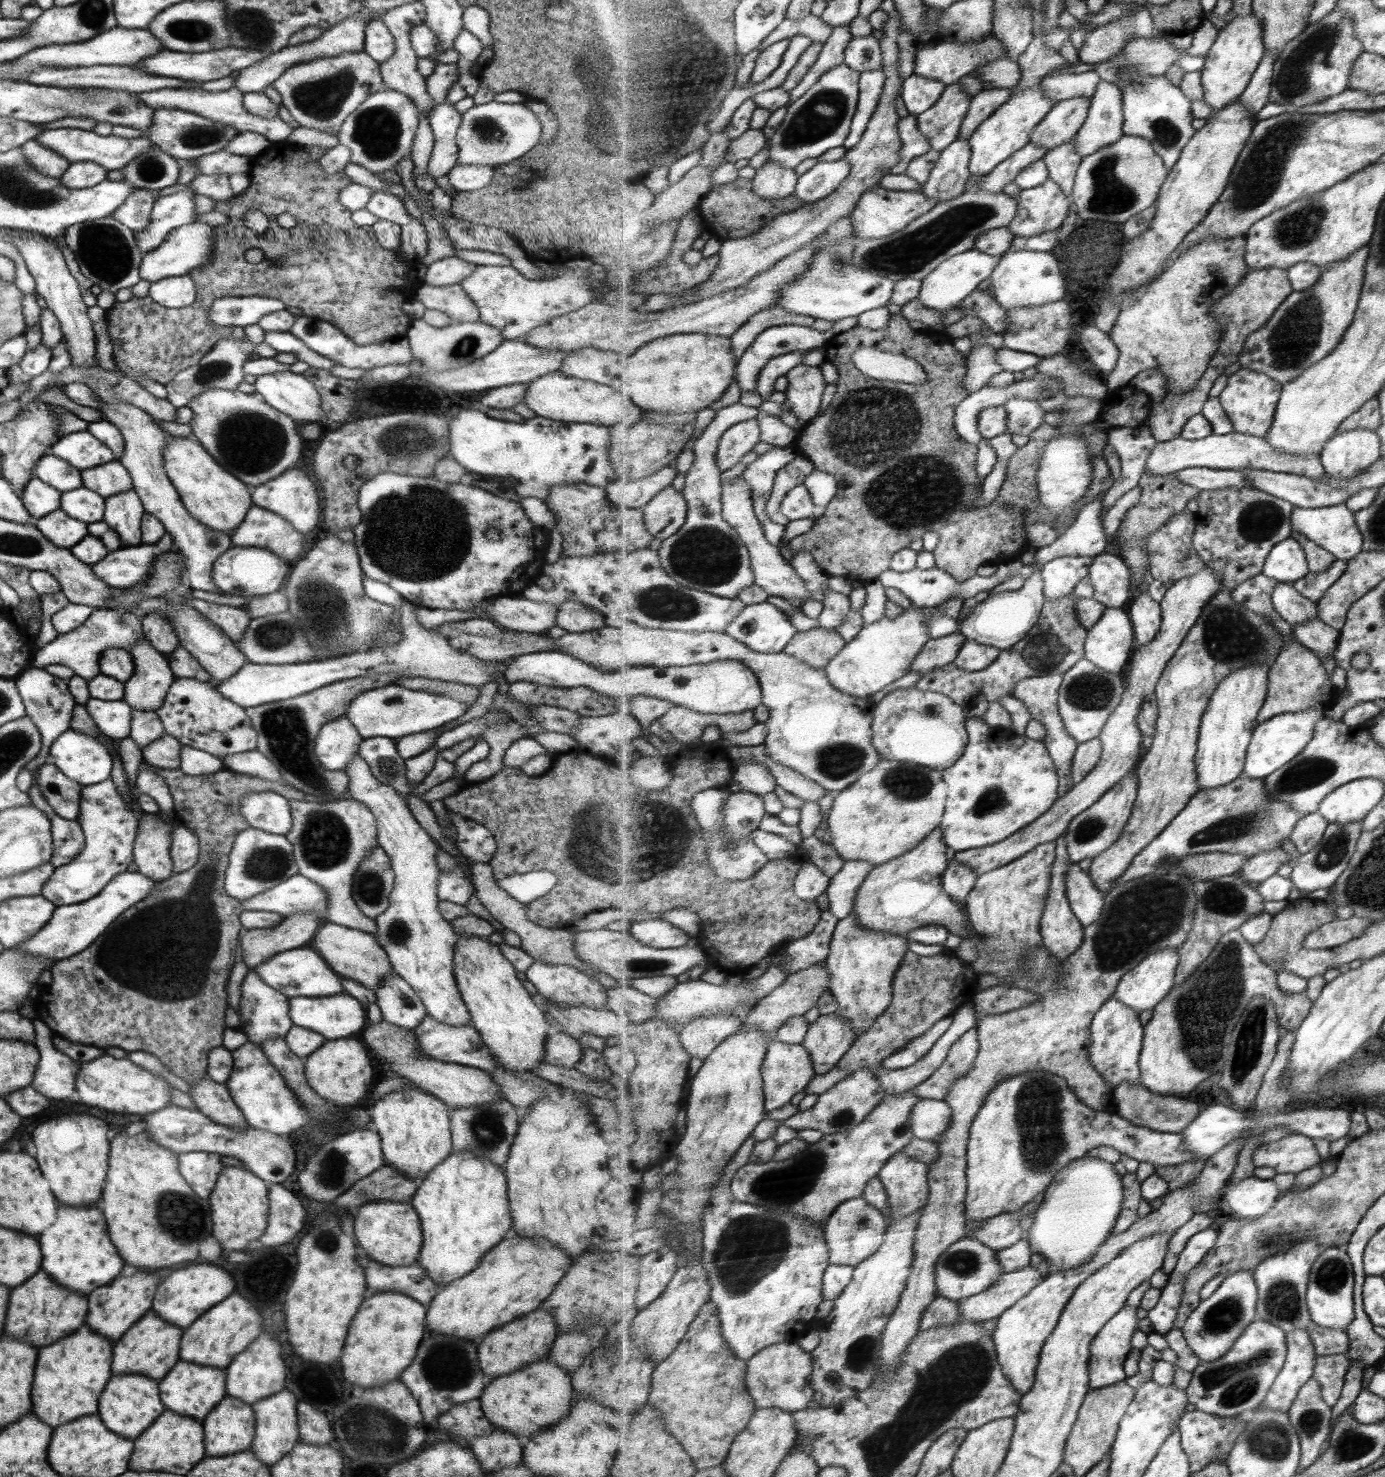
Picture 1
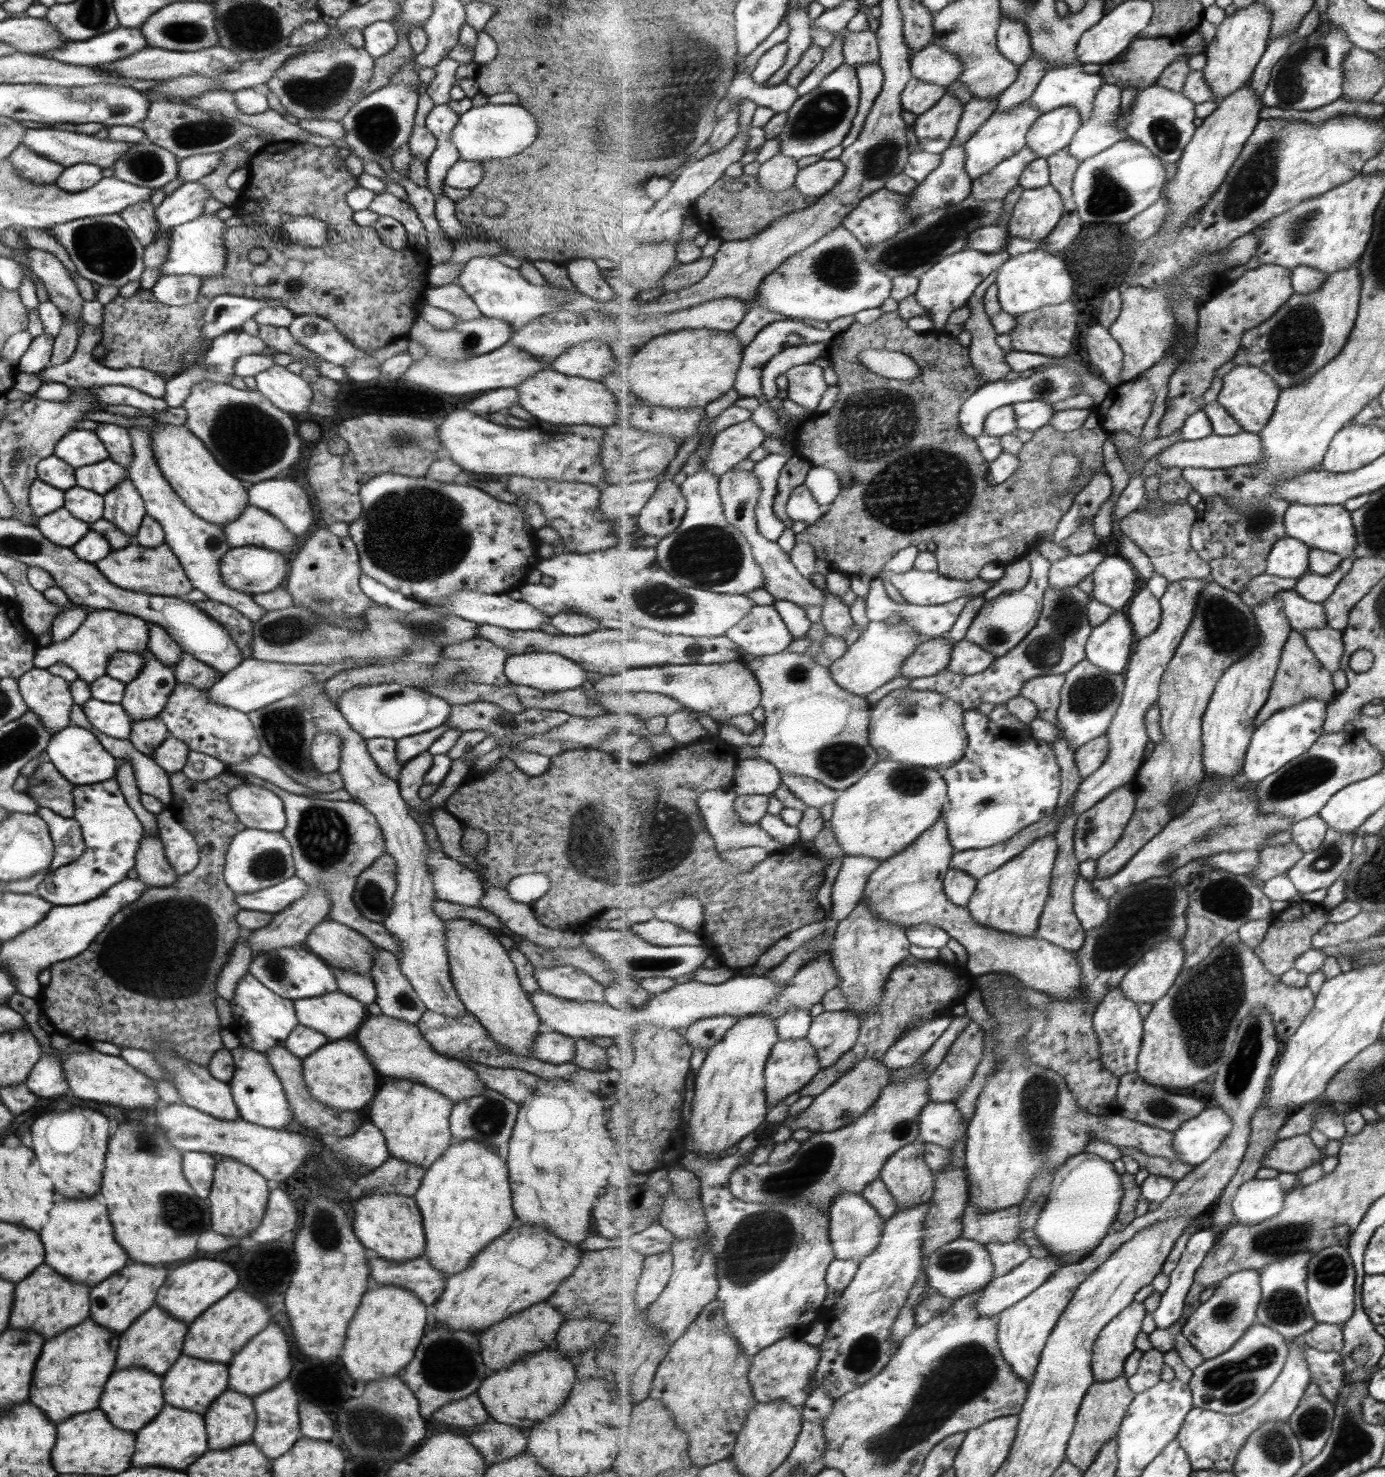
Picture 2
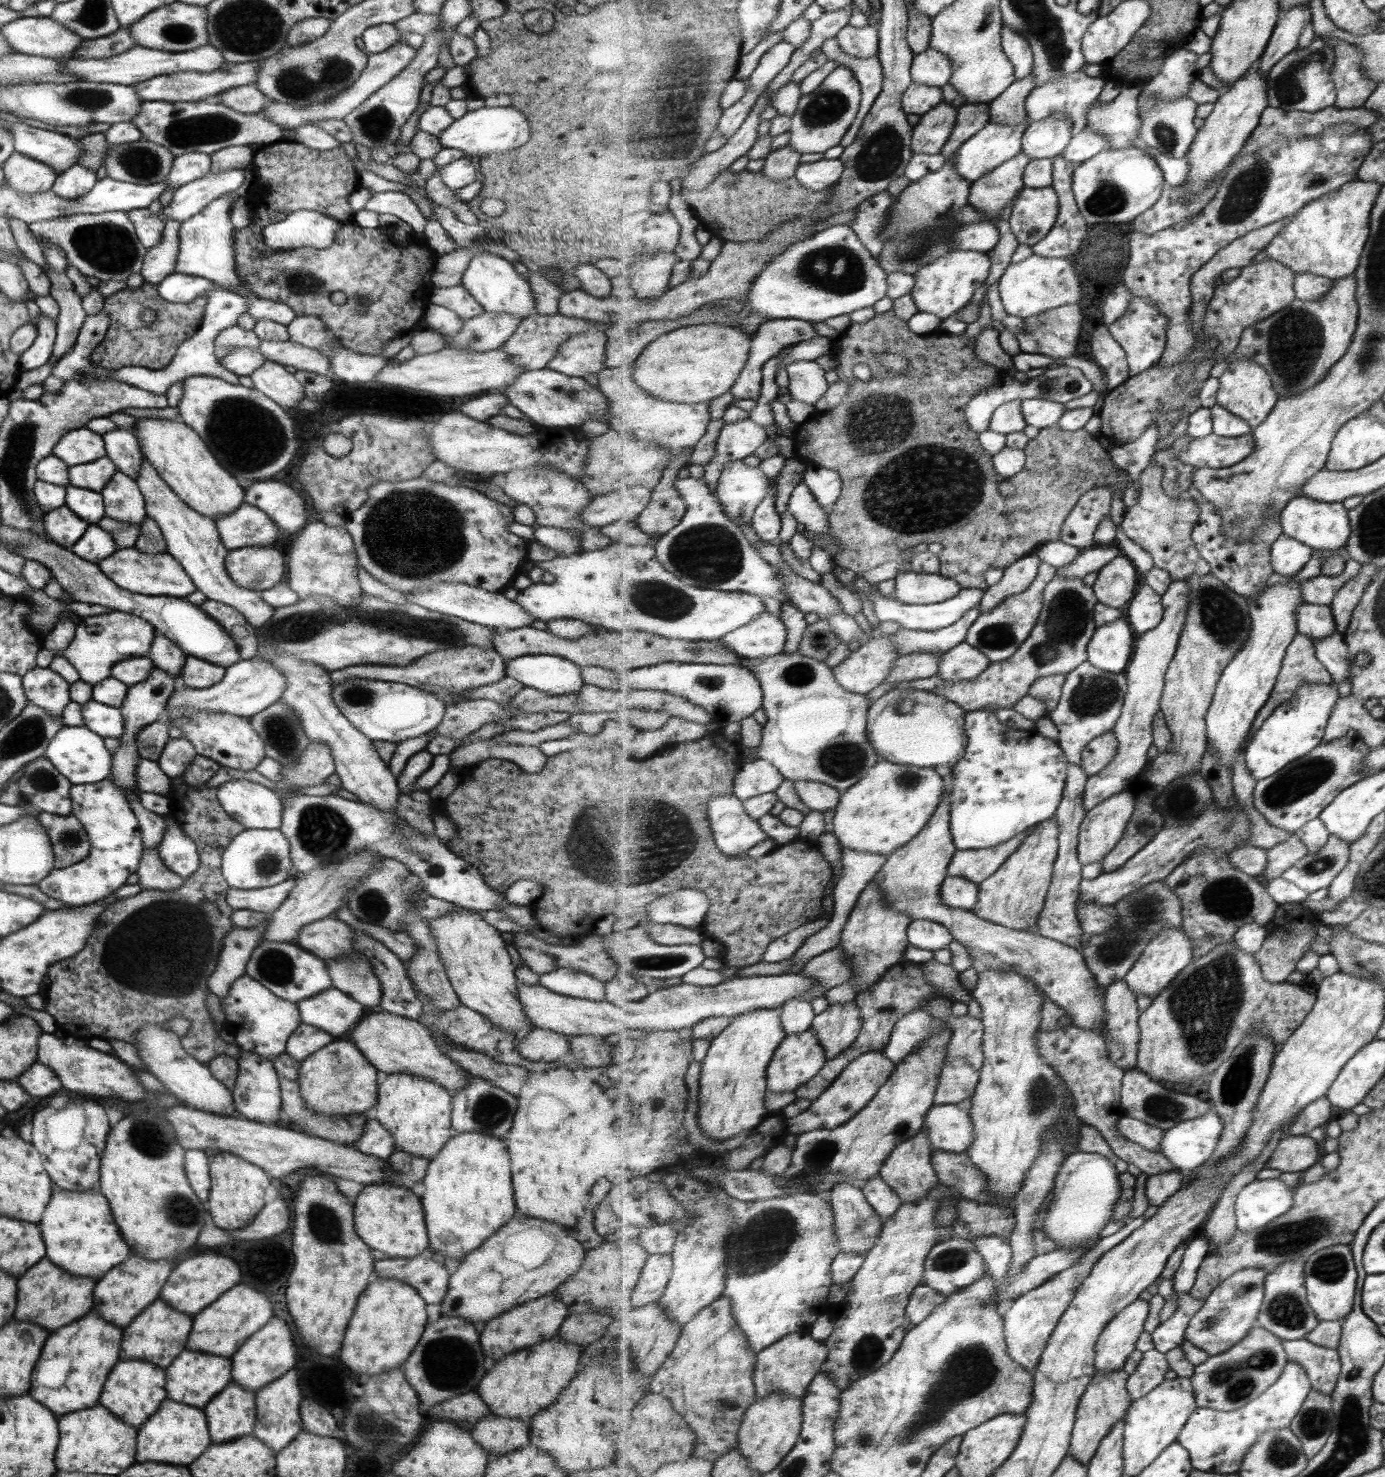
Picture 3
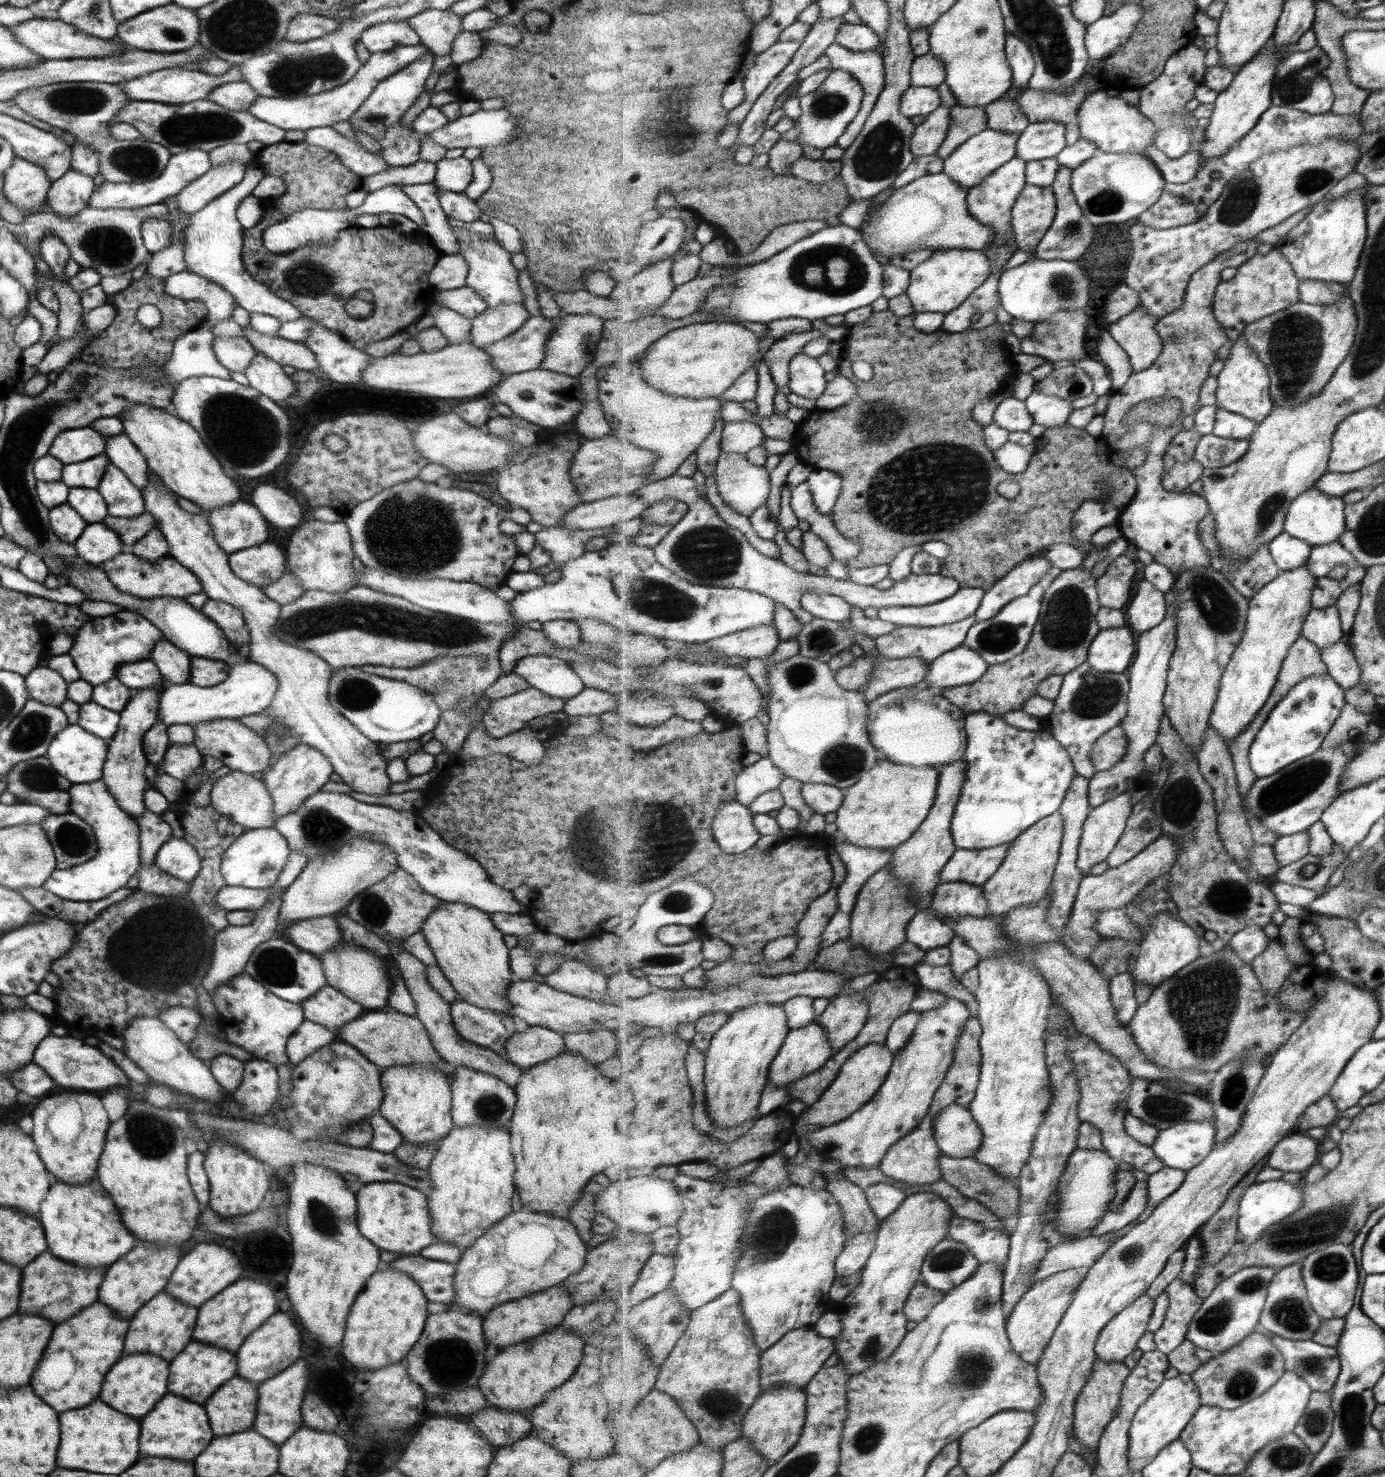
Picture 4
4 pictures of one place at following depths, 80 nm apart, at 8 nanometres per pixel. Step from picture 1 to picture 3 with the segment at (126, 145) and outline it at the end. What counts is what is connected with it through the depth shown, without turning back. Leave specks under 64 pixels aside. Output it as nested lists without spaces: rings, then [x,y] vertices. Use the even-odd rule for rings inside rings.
[[[6,121],[4,123],[13,135],[15,152],[42,162],[53,168],[57,174],[81,158],[82,148],[78,139],[71,139],[68,135],[30,127],[23,123]]]

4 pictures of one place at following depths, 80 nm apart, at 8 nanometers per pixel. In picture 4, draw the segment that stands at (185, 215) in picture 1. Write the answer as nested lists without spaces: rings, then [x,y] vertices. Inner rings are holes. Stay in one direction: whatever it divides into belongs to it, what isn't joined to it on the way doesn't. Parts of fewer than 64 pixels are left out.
[[[226,162],[219,166],[212,166],[203,176],[192,180],[174,196],[178,212],[180,212],[180,214],[193,214],[201,210],[204,205],[211,202],[214,198],[233,188],[242,179],[247,163],[248,162]]]

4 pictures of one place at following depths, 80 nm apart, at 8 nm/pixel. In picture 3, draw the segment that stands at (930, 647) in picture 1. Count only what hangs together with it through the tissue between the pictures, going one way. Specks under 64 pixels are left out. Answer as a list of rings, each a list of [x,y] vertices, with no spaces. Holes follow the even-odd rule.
[[[912,652],[908,655],[901,655],[895,661],[894,667],[890,670],[887,684],[898,686],[903,681],[916,681],[922,678],[931,678],[938,674],[942,654],[932,652]]]

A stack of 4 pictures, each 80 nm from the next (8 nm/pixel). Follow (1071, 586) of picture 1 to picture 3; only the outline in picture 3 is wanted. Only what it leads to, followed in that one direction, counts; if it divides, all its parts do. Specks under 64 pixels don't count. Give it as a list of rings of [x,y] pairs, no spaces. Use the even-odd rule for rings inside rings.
[[[1116,544],[1114,547],[1101,548],[1094,546],[1084,549],[1084,552],[1079,554],[1069,566],[1057,569],[1056,574],[1066,576],[1066,578],[1085,578],[1087,574],[1097,573],[1109,565],[1109,562],[1119,558],[1121,551],[1121,548]]]

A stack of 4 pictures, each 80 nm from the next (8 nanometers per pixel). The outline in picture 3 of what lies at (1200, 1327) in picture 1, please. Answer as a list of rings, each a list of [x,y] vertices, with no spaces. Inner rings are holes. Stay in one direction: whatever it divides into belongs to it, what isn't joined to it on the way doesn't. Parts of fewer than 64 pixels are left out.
[[[1242,1269],[1224,1281],[1206,1298],[1203,1308],[1191,1320],[1186,1339],[1210,1356],[1227,1352],[1243,1341],[1249,1331],[1259,1325],[1258,1318],[1265,1300],[1265,1282],[1269,1274],[1271,1269]]]

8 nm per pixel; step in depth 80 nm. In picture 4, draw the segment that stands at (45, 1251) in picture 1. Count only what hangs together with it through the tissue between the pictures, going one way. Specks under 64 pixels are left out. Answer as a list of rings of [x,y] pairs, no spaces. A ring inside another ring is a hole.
[[[95,1180],[83,1186],[55,1182],[49,1188],[39,1208],[39,1224],[47,1240],[46,1248],[55,1258],[79,1268],[107,1268],[133,1248],[135,1240],[121,1226],[113,1202],[101,1188]]]

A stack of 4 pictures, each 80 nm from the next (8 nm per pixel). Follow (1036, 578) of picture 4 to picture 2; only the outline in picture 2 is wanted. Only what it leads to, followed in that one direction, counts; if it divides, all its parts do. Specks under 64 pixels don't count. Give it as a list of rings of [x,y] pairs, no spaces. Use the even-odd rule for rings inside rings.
[[[1025,557],[1005,566],[1004,575],[983,596],[987,601],[992,601],[1001,594],[1024,589],[1031,578],[1032,569],[1031,561]]]

